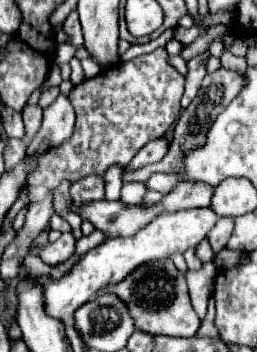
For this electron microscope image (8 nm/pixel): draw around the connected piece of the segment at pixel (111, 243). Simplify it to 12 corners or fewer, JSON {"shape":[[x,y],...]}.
{"shape":[[210,209],[156,215],[106,239],[44,285],[44,309],[66,321],[142,261],[196,247]]}

